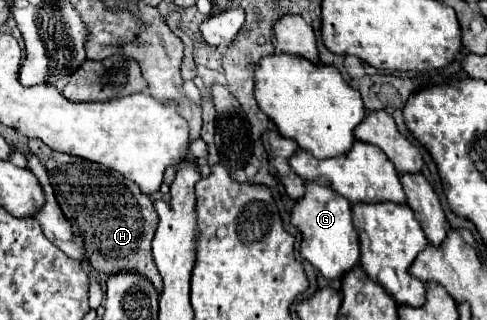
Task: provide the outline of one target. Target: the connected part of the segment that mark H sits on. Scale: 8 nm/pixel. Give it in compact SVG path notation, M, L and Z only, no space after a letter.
M28 140L28 148L46 164L56 200L74 234L84 238L84 250L94 270L104 276L136 270L150 278L154 288L162 292L162 278L154 266L150 248L158 226L158 214L152 200L142 194L134 182L102 164L54 152L42 140Z

